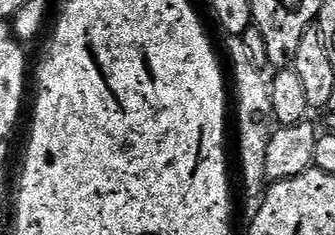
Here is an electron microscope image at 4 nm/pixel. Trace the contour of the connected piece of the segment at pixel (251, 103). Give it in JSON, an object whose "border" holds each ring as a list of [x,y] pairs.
{"border":[[[228,37],[228,61],[232,64],[230,81],[236,84],[236,101],[234,97],[234,121],[236,117],[236,141],[240,144],[240,173],[244,176],[244,205],[249,214],[257,213],[264,199],[266,186],[266,147],[274,132],[272,108],[270,107],[270,81],[265,70],[254,67],[250,59],[250,47],[246,47],[243,37]]]}

